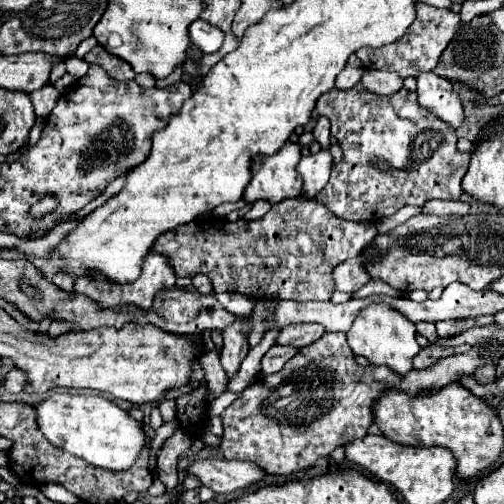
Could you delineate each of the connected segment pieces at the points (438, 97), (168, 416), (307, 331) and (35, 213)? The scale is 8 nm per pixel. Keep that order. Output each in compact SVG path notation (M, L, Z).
M421 71L421 75L417 75L417 95L423 107L433 111L439 119L447 121L453 129L459 129L463 123L463 107L449 79Z
M163 399L158 408L161 412L164 422L173 421L176 418L177 409L176 401L174 399Z
M293 323L293 327L285 327L279 333L277 343L279 345L293 345L293 347L303 347L309 343L315 343L317 339L321 339L321 335L325 333L325 327L321 327L319 323Z
M43 195L31 209L29 209L29 215L33 219L43 219L45 215L57 211L57 199L55 195Z

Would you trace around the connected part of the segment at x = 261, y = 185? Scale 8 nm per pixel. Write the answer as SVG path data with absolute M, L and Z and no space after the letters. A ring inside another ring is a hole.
M287 141L275 155L253 159L253 177L245 187L243 199L249 203L257 199L277 203L287 197L301 197L301 177L295 171L301 159L299 151L299 143Z

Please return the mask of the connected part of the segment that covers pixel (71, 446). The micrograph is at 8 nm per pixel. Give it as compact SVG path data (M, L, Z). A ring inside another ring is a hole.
M55 393L45 401L33 405L35 421L45 439L97 467L105 469L129 469L139 455L139 449L145 443L141 423L129 417L121 407L101 395L67 395Z

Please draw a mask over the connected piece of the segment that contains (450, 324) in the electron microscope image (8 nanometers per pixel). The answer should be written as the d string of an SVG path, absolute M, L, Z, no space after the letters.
M481 315L477 319L455 319L455 321L437 321L435 327L437 327L437 333L439 337L449 337L449 335L457 335L469 327L481 327L481 325L489 325L493 323L493 317L491 315Z

